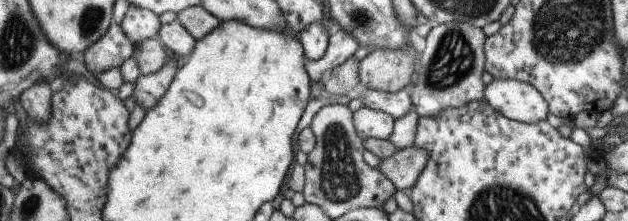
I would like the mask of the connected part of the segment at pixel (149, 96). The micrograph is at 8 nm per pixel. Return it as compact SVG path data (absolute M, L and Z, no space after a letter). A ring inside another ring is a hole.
M180 57L175 59L176 63L174 59L166 59L161 69L149 75L140 75L135 80L131 95L134 97L134 104L145 110L145 114L156 107L158 101L165 95L179 66Z

